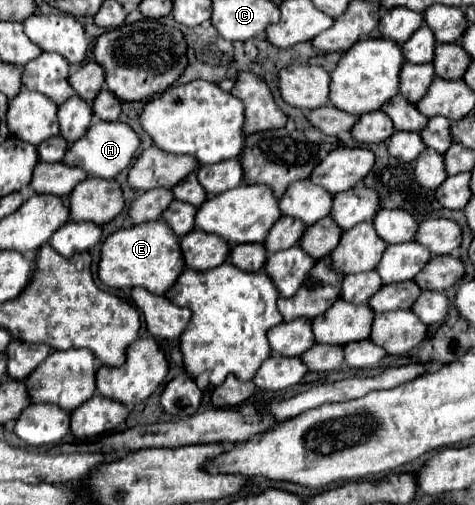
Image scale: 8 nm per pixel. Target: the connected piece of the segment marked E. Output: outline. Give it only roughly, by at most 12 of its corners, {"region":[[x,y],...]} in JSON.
{"region":[[163,219],[109,235],[97,275],[165,295],[183,271]]}

